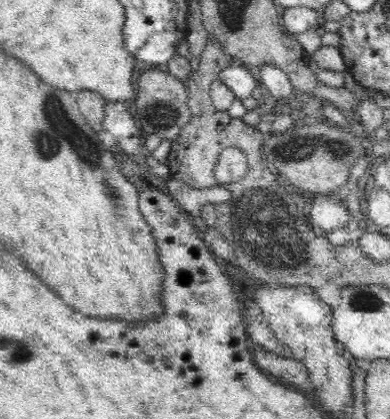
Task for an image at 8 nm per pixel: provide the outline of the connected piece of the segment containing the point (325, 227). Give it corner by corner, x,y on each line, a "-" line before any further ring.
336,193
331,195
316,194
313,197
311,211
307,217
310,224
316,224
325,233
332,233
350,224
350,212
346,202

